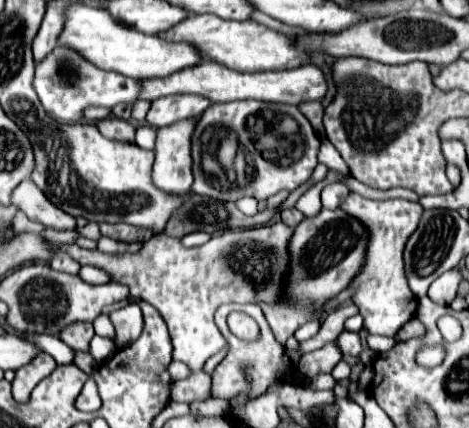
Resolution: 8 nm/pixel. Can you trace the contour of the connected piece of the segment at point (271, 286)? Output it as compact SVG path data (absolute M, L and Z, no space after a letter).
M276 221L272 225L254 227L246 231L224 231L212 235L212 239L200 247L184 249L180 241L174 241L172 237L152 237L148 239L142 249L136 253L102 253L102 251L88 251L78 245L66 247L68 253L80 263L80 265L92 265L110 275L112 281L122 283L130 289L132 297L144 299L150 305L154 305L160 315L164 317L170 337L172 337L172 359L184 361L190 367L190 377L184 381L176 381L172 389L172 399L182 403L192 401L204 401L210 397L210 377L204 373L204 363L210 355L214 355L222 349L226 341L214 323L214 313L224 303L254 303L254 305L280 305L286 299L286 275L290 275L290 239L294 235L294 229L284 225L282 221Z

